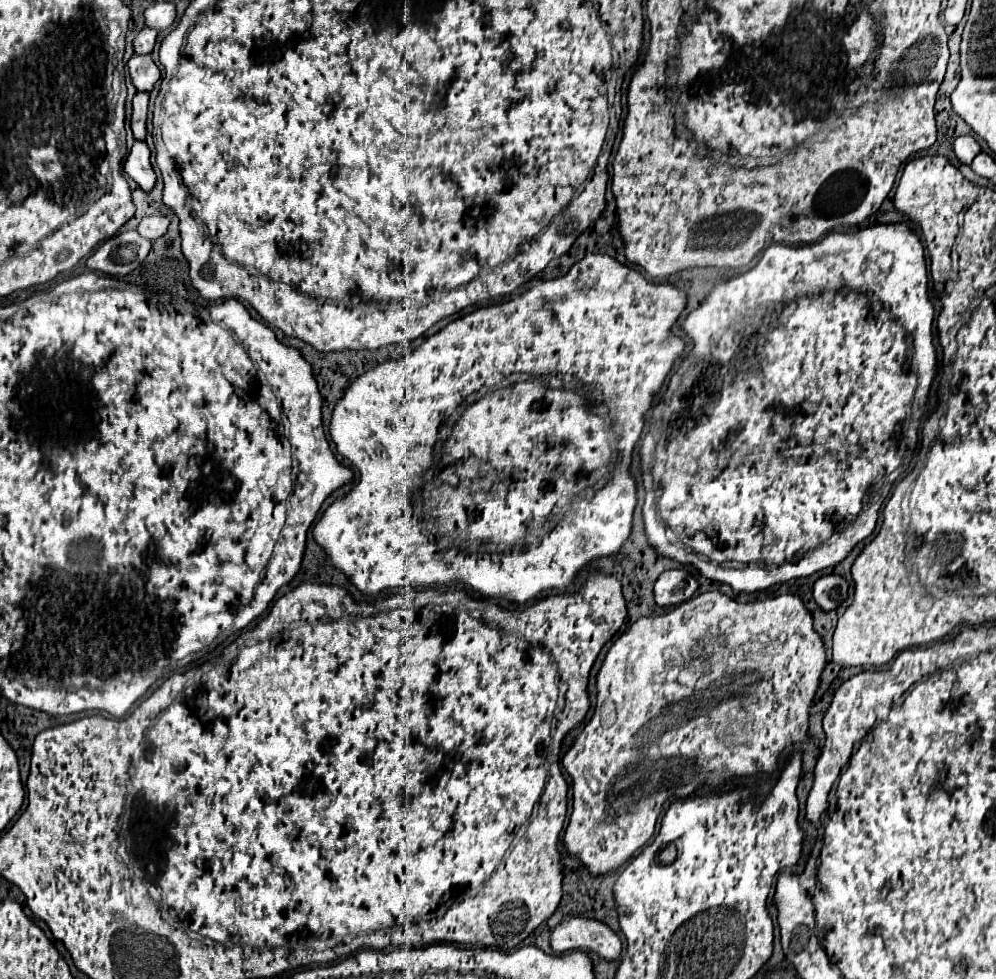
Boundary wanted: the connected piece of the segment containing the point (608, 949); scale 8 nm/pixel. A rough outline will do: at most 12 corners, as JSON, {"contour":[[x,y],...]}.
{"contour":[[572,917],[554,927],[556,953],[616,959],[622,941],[602,921]]}

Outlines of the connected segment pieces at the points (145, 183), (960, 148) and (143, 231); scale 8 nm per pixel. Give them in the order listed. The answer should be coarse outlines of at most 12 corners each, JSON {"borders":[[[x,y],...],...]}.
{"borders":[[[134,141],[124,171],[150,191],[156,175],[150,165],[150,149]],[[972,135],[954,141],[954,153],[964,165],[980,153]],[[150,215],[140,221],[138,233],[154,241],[166,233],[166,215]]]}

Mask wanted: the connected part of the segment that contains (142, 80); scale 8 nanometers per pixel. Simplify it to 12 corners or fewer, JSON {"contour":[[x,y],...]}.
{"contour":[[150,55],[128,61],[138,91],[152,91],[160,69]]}

